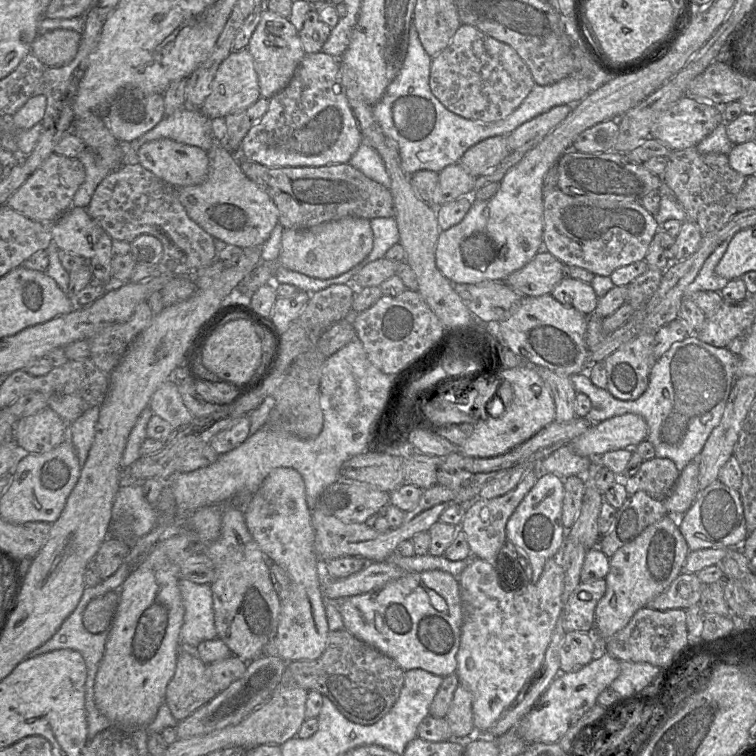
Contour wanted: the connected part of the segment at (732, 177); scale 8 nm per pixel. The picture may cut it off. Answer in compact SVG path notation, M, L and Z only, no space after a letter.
M695 147L672 151L663 172L666 183L685 211L686 219L695 223L702 235L721 229L738 212L737 195L746 177L736 172L722 153L702 153Z

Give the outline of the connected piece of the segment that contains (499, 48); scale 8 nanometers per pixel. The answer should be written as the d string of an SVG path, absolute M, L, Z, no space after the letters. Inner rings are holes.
M461 24L447 47L431 59L431 93L447 110L466 119L502 120L522 103L534 85L528 66L513 48L471 25Z

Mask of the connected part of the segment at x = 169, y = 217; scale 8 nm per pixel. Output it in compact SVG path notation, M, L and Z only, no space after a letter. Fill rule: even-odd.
M140 163L123 165L106 176L92 196L88 213L113 240L131 243L141 234L158 238L163 245L163 256L157 264L162 275L187 275L191 271L208 266L216 256L214 237L188 216L179 200L178 188L157 177Z

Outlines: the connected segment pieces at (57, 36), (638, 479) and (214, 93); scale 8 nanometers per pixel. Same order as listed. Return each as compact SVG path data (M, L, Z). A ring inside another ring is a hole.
M55 29L38 34L31 45L31 52L46 66L60 67L76 56L82 34L68 29Z
M651 458L642 462L639 471L623 481L628 495L645 491L651 498L663 501L674 488L680 471L669 458Z
M248 49L232 51L222 62L211 84L211 92L205 99L201 111L210 119L226 117L252 106L261 97L254 59Z

